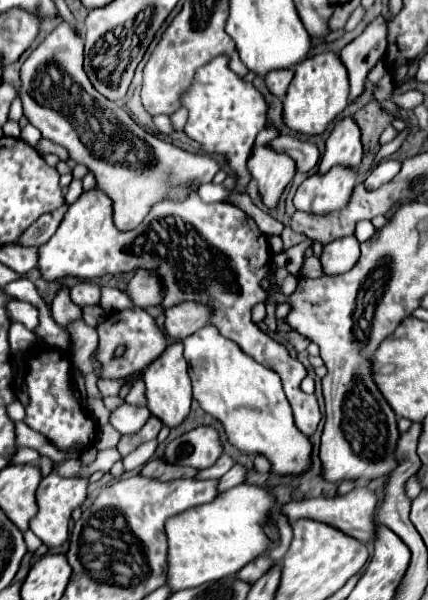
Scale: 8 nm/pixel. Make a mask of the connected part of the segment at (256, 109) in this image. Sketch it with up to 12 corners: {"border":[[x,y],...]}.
{"border":[[227,57],[197,71],[185,133],[251,179],[267,105]]}

